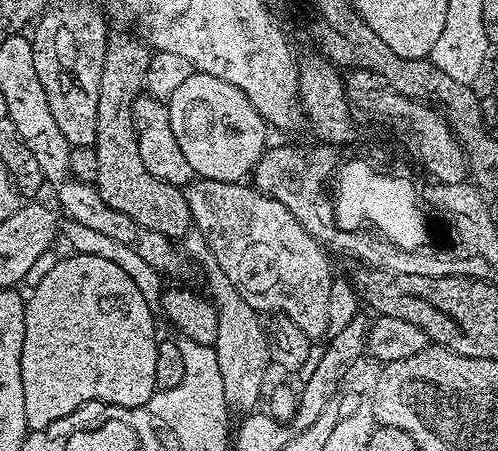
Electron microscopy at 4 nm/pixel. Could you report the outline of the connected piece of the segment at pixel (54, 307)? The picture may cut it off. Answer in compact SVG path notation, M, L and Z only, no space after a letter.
M66 254L63 260L58 260L46 273L42 276L42 281L34 288L34 293L28 296L26 300L26 321L24 322L24 350L20 358L20 374L24 382L24 414L26 415L26 427L30 432L41 432L49 429L49 424L54 424L57 420L62 420L65 416L70 416L77 410L81 404L90 404L93 400L99 400L102 404L115 404L118 408L142 408L145 409L150 403L156 391L156 350L158 349L159 333L154 333L154 316L150 313L152 307L151 301L144 295L140 294L140 290L136 286L136 282L132 282L132 278L128 278L128 274L124 274L124 270L120 270L120 266L108 262L108 258L96 258L92 254Z

